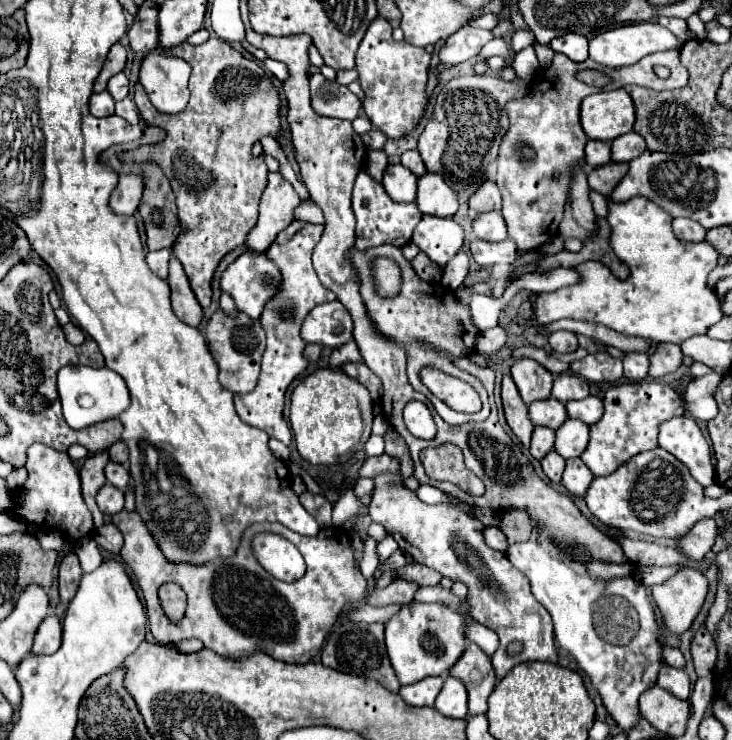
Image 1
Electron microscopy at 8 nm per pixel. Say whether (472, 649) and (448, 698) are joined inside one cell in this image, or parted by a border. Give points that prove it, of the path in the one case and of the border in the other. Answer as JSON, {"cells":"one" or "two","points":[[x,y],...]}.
{"cells":"two","points":[[447,675],[455,677],[455,679],[459,679],[459,681],[462,681],[463,685],[465,685],[465,689],[467,690],[468,695],[468,716]]}

